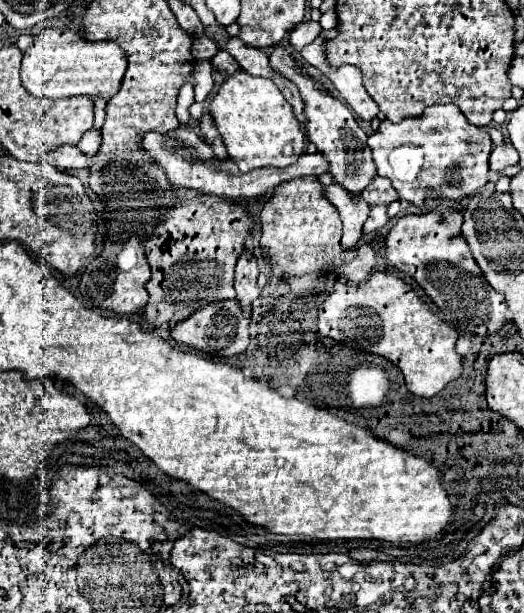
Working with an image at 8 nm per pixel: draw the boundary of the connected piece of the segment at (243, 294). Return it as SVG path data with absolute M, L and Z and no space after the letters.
M245 250L237 262L235 268L235 290L237 290L237 302L243 310L251 308L253 300L259 298L259 286L257 286L257 260Z

